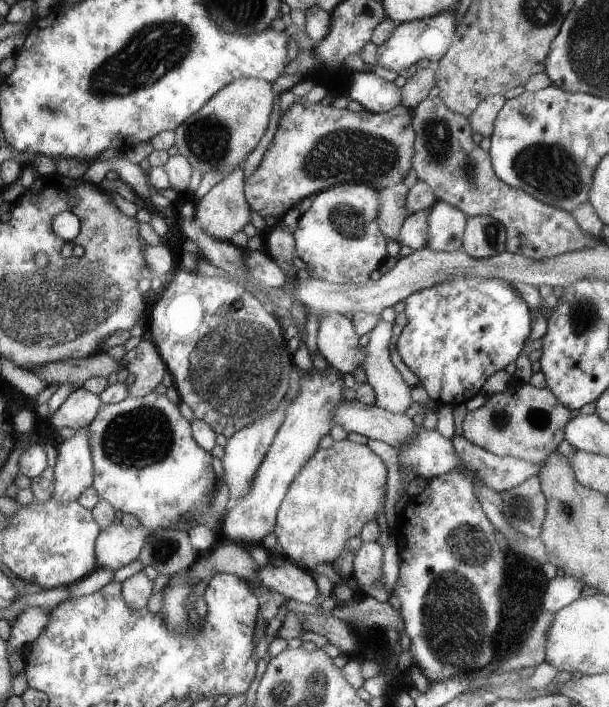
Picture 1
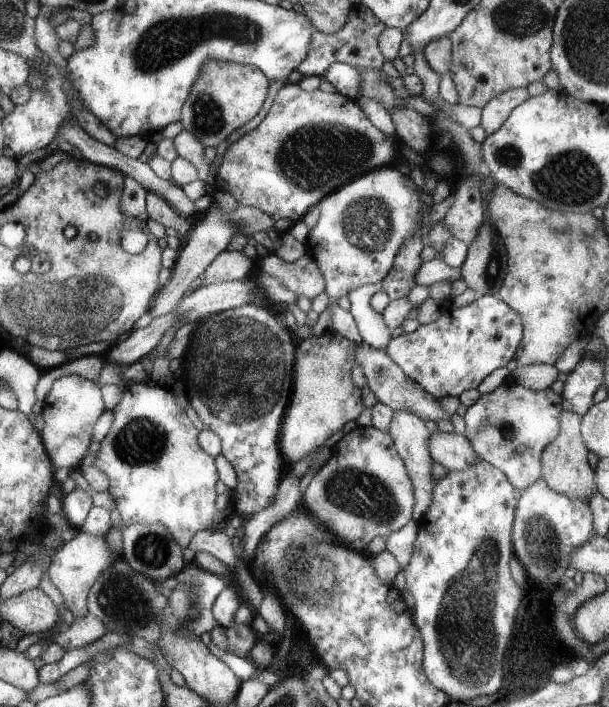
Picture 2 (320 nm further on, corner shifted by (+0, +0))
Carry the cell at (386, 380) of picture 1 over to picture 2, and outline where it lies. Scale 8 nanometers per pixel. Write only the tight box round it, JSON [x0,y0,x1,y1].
[389,411,438,522]

